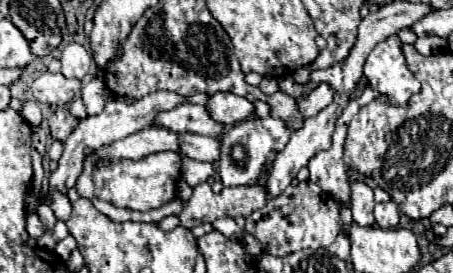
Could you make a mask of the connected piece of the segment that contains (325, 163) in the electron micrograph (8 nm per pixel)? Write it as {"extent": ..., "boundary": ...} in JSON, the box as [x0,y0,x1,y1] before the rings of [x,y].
{"extent":[307,88,375,204],"boundary":[[[365,88],[357,100],[351,100],[347,104],[347,108],[343,110],[343,114],[337,118],[337,128],[335,128],[331,150],[317,152],[307,164],[307,168],[311,172],[309,182],[317,182],[317,186],[323,192],[331,194],[335,200],[341,200],[345,204],[349,204],[349,200],[347,200],[347,166],[343,162],[343,144],[345,144],[345,136],[347,136],[347,126],[349,126],[349,120],[355,116],[355,112],[359,112],[359,108],[369,104],[373,98],[375,98],[375,90]]]}

